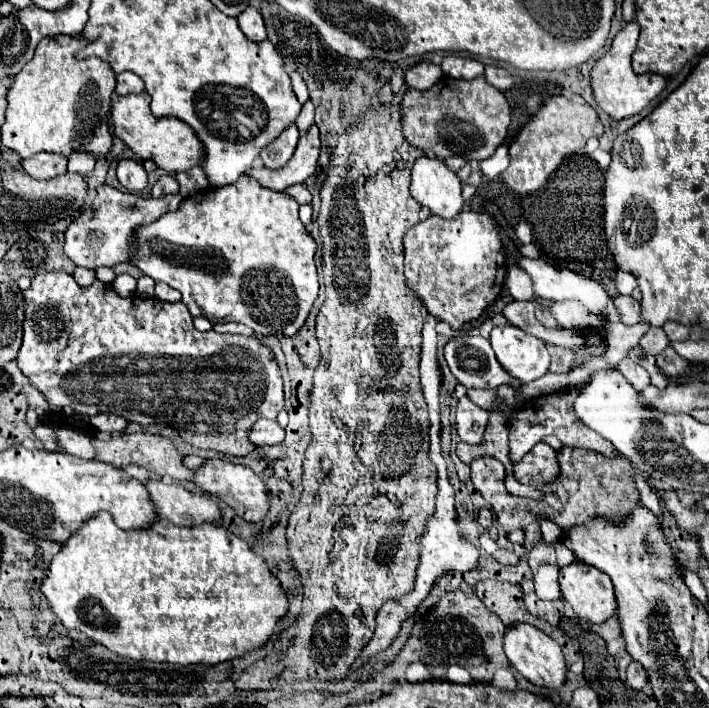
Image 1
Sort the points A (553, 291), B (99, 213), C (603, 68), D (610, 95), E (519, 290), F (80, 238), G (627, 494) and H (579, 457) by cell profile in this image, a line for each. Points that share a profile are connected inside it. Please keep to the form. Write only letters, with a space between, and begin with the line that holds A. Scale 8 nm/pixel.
A
B F
C D
E
G H

